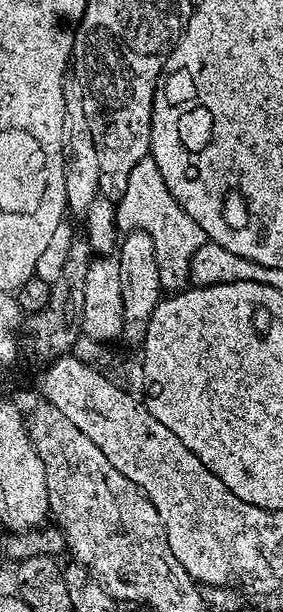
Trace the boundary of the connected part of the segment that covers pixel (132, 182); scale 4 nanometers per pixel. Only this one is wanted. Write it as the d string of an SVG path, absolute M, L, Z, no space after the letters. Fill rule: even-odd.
M153 156L139 159L131 171L131 179L127 179L127 191L123 191L121 200L116 202L118 230L141 229L151 235L155 247L155 259L159 263L159 279L165 291L180 291L186 288L189 279L191 259L199 247L207 243L203 227L179 207L179 203L167 191L167 183L163 183L163 174L155 163Z

